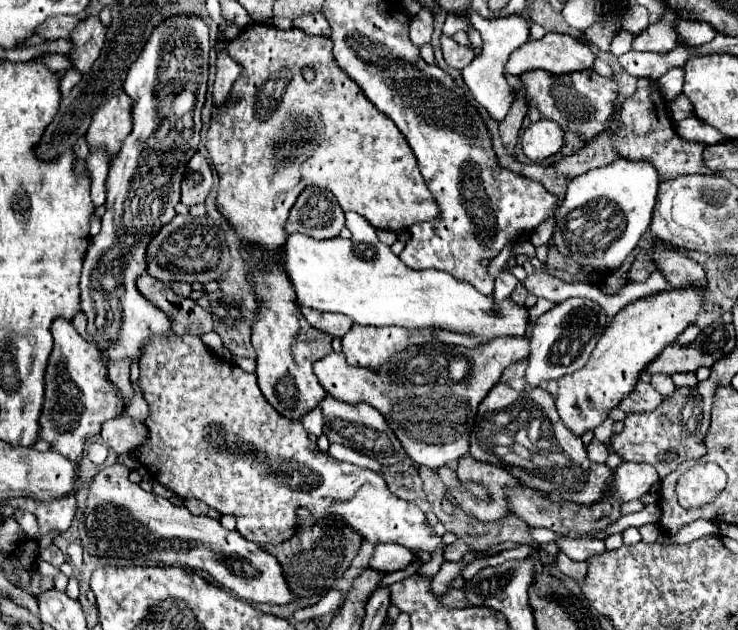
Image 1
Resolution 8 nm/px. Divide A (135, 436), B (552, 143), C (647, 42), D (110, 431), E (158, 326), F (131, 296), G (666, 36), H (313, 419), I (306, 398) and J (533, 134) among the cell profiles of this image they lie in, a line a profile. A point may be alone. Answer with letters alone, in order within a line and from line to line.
A D
B J
C G
E F
H
I

